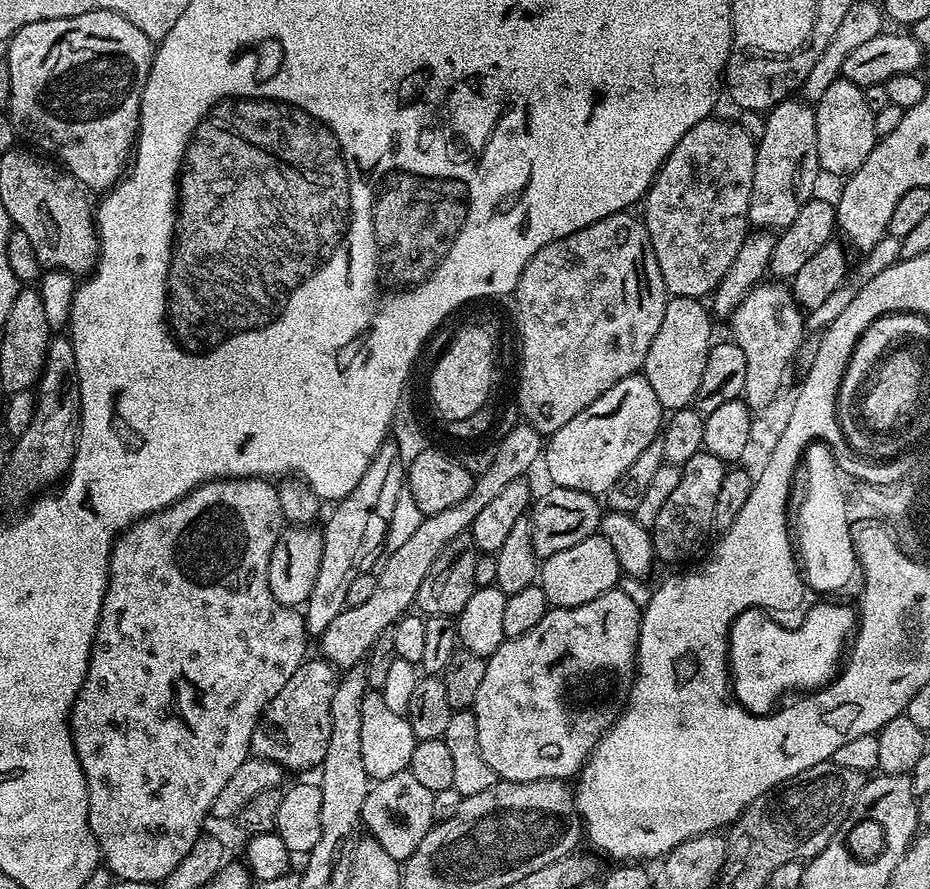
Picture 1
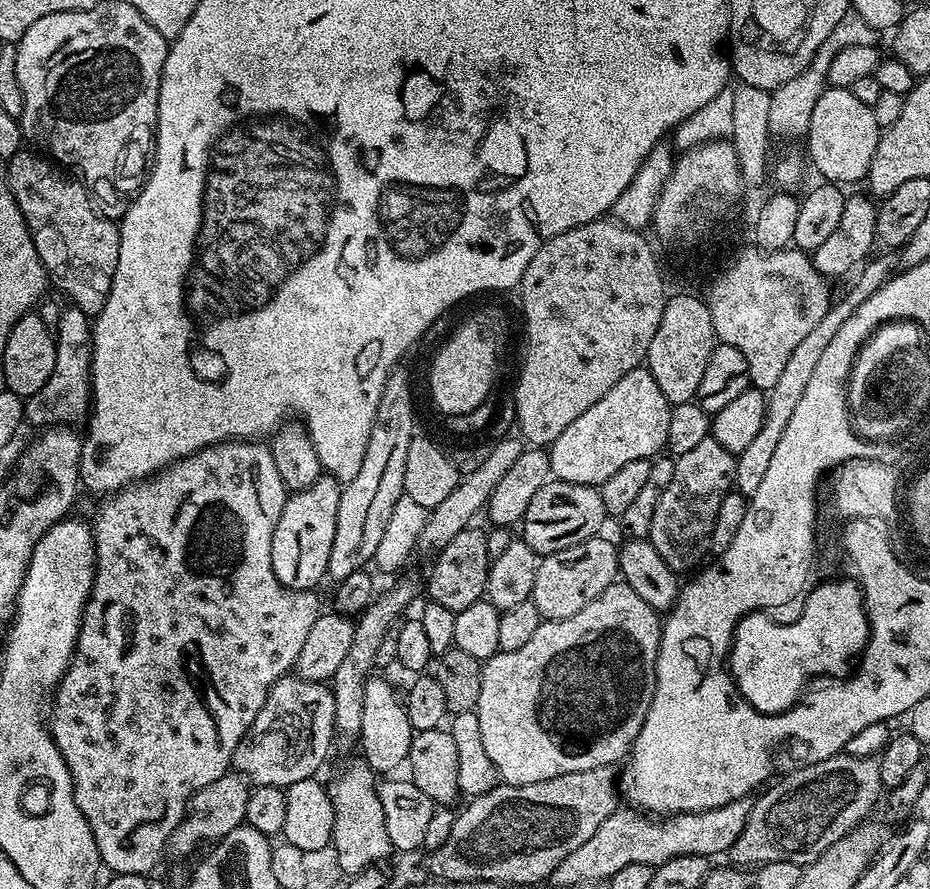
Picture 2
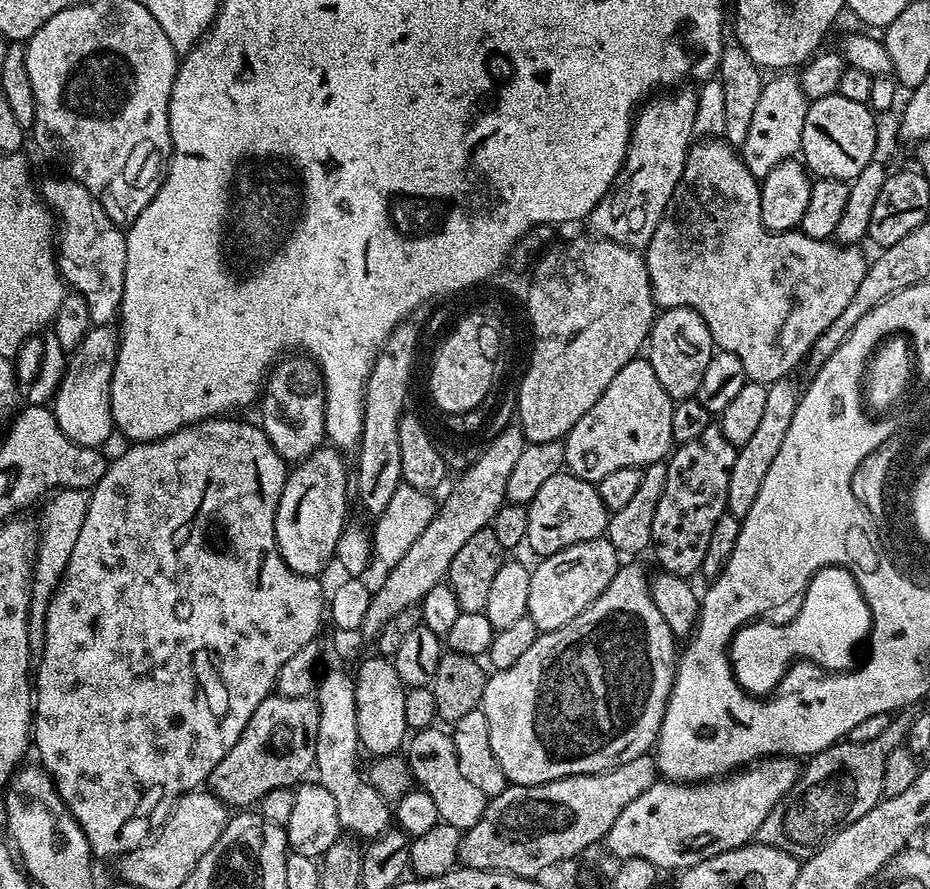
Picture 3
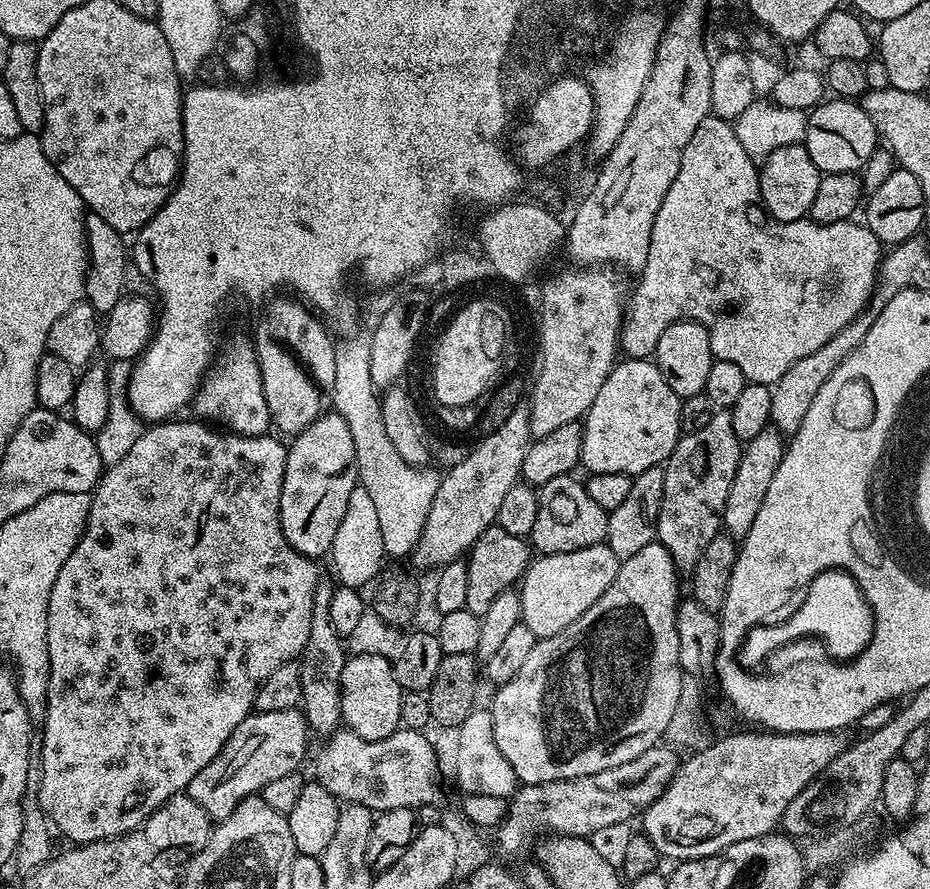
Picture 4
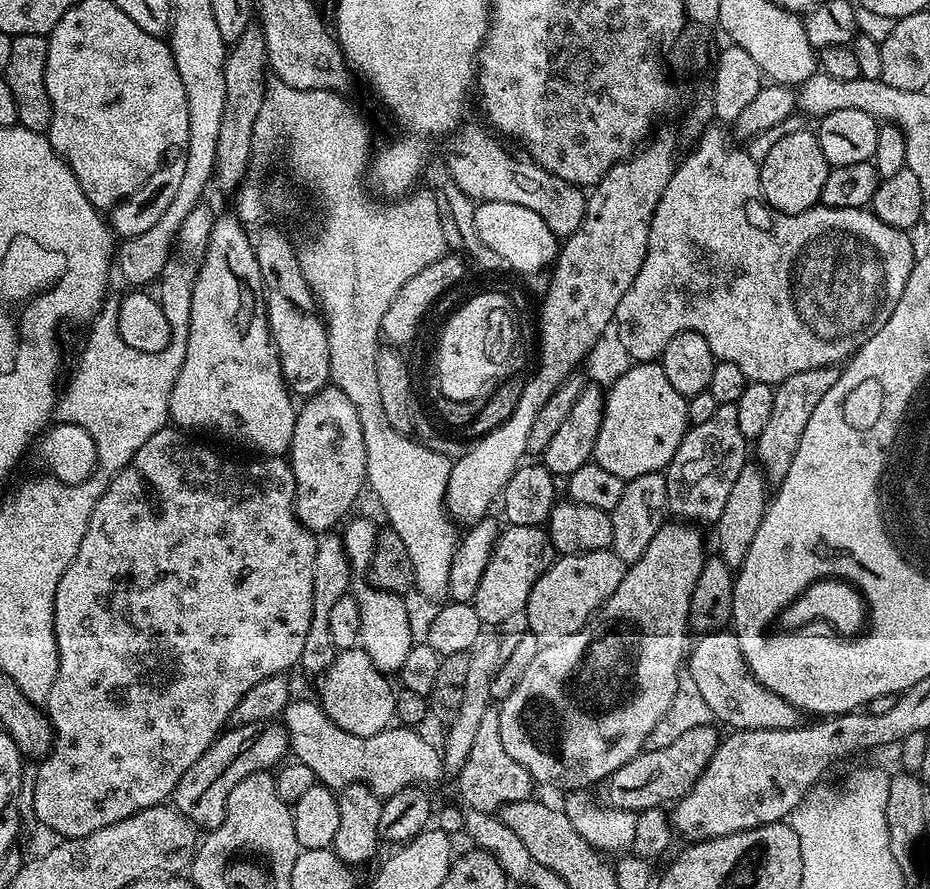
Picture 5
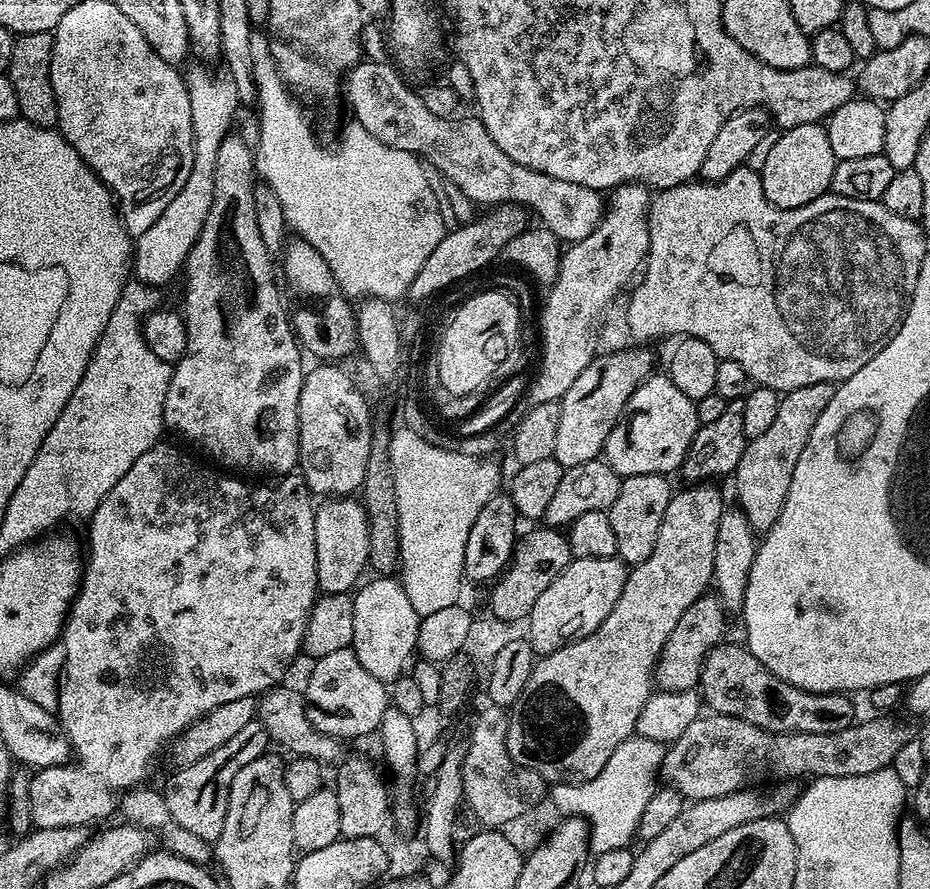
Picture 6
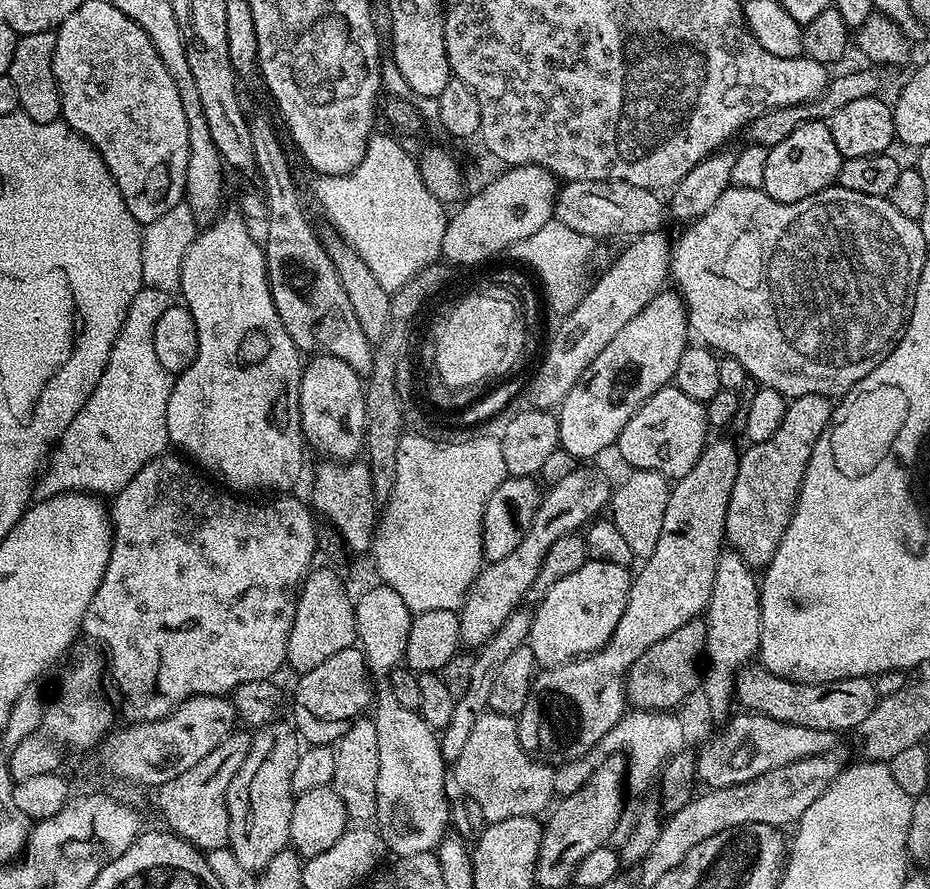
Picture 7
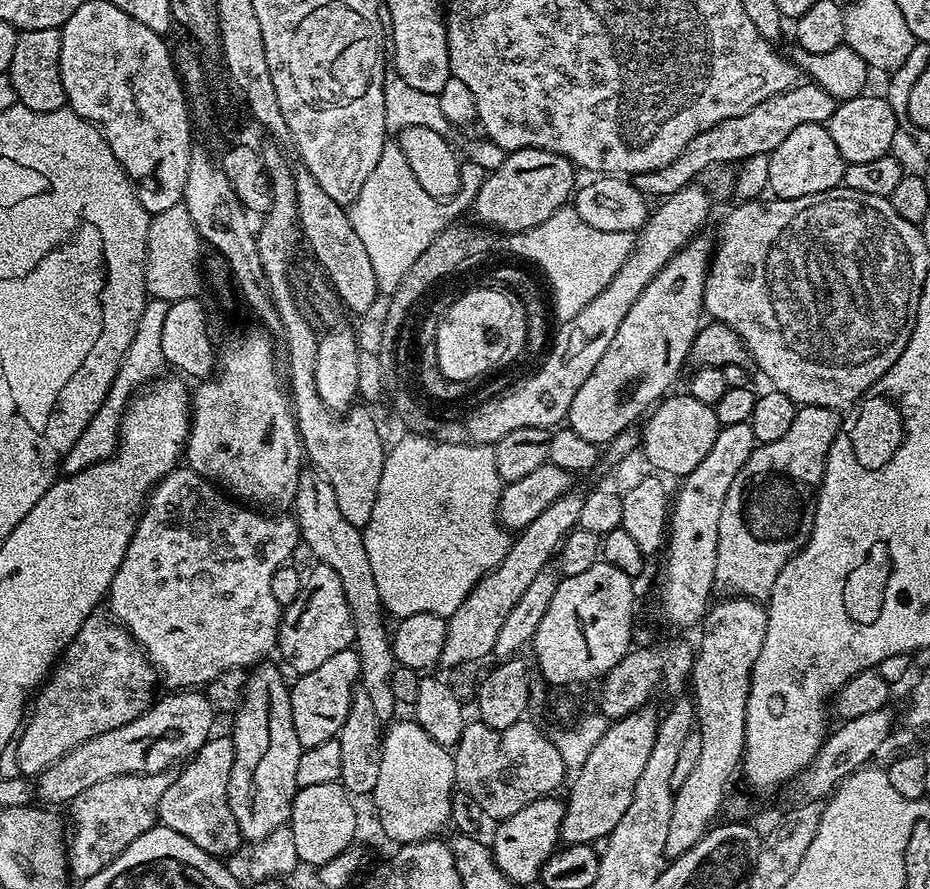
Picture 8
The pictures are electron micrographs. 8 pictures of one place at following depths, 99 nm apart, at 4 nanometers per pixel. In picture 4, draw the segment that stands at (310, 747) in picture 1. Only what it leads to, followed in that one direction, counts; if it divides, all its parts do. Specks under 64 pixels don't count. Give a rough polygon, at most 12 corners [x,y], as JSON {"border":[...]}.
{"border":[[299,707],[253,711],[186,794],[212,821],[301,767]]}

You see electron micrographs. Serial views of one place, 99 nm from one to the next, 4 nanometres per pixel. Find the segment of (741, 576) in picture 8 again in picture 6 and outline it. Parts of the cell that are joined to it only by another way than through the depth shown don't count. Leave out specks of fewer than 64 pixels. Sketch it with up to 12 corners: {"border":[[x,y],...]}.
{"border":[[836,388],[781,395],[748,440],[736,500],[753,532],[778,522],[794,466]]}

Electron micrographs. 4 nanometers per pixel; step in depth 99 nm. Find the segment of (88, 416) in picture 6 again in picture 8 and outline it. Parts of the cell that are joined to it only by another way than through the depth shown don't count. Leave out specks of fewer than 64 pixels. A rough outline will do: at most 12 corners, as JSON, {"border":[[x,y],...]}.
{"border":[[149,299],[94,418],[64,455],[65,473],[116,455],[128,402],[166,368],[169,303]]}

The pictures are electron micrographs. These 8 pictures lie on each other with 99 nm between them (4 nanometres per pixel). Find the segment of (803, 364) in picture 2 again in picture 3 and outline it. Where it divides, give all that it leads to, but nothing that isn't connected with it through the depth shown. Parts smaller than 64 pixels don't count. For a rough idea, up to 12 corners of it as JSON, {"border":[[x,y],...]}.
{"border":[[767,387],[761,422],[736,449],[727,511],[750,514],[790,430],[799,387]]}

